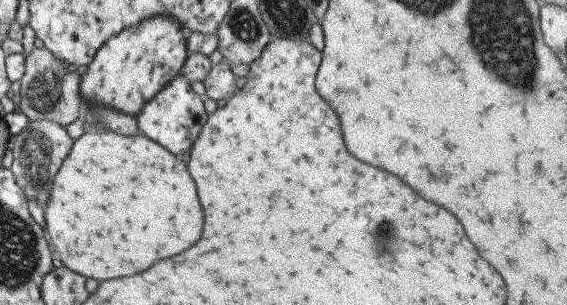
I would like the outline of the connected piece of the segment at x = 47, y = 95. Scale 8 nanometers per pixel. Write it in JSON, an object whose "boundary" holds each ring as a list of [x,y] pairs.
{"boundary":[[[35,48],[31,55],[26,57],[26,68],[20,83],[19,107],[31,122],[49,120],[65,128],[69,123],[81,118],[83,113],[80,96],[81,77],[75,72],[67,71],[66,66],[65,62],[57,61],[47,48]]]}

